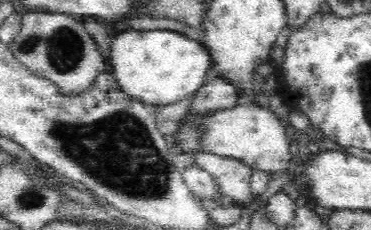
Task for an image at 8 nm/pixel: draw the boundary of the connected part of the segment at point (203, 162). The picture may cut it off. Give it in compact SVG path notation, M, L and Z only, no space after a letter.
M209 152L195 153L195 163L217 182L217 196L227 196L234 202L247 203L250 185L257 170L240 159Z

